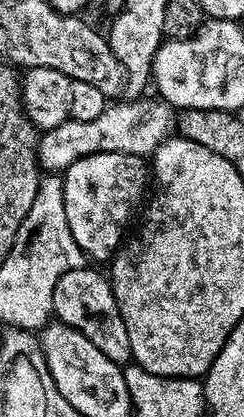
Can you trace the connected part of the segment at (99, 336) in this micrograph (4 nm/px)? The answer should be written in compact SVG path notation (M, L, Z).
M91 267L66 271L66 275L58 279L58 287L54 287L52 311L57 322L81 332L107 359L112 359L121 367L132 361L130 335L126 335L126 323L122 323L112 282L105 274L103 277L98 270Z

